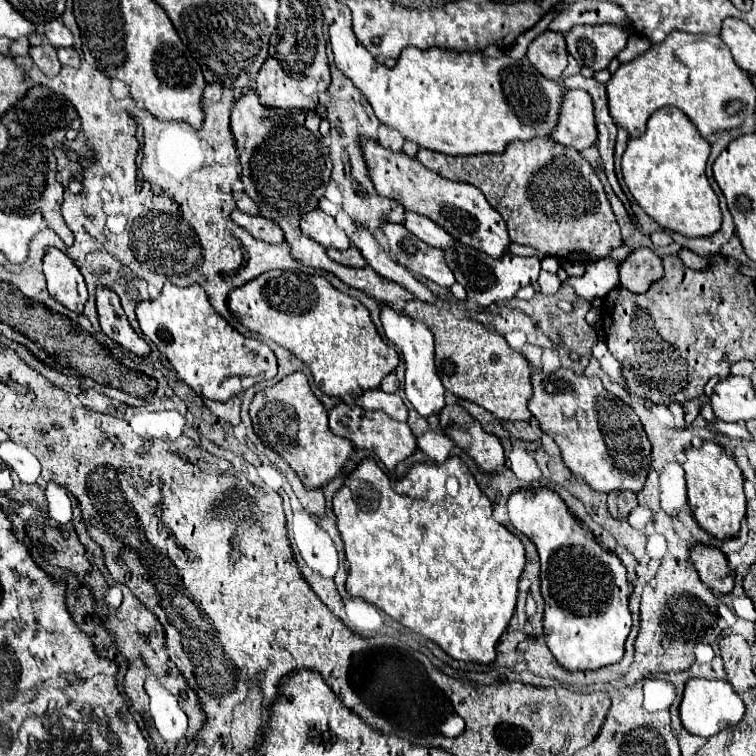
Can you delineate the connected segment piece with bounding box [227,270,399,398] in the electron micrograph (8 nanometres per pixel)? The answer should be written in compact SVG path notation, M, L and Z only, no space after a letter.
M271 270L261 274L259 278L247 282L241 288L235 288L229 298L229 308L235 318L253 332L271 338L279 346L293 352L299 360L303 360L313 374L315 386L323 390L327 396L361 396L371 388L379 388L381 380L391 374L399 364L399 354L383 342L377 334L369 310L353 296L337 290L327 278L311 276L311 274L297 274L289 270Z

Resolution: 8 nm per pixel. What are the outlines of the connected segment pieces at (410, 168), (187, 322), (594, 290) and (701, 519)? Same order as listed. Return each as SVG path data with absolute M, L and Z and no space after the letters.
M361 140L361 148L365 162L369 166L371 180L381 196L397 200L399 204L403 204L405 210L413 210L417 214L431 218L437 226L449 232L463 246L487 252L491 258L501 258L503 254L507 254L507 246L511 244L511 240L507 234L505 220L491 208L487 198L479 192L479 188L465 182L447 180L419 164L415 158L409 158L403 152L397 154L385 150L377 142Z
M165 282L161 296L137 304L137 318L143 336L171 362L179 378L199 396L227 402L231 396L251 388L257 382L271 380L277 374L273 350L255 338L239 334L209 302L199 284L187 288Z
M601 258L595 262L587 264L587 274L582 277L568 277L562 282L571 284L575 288L575 292L585 298L585 300L593 300L593 298L603 298L607 292L611 292L613 288L619 286L619 276L617 276L617 260L613 258Z
M705 442L699 450L691 448L685 452L683 470L687 480L689 506L699 526L719 540L737 536L741 520L745 518L745 494L743 494L743 474L735 464L735 460L729 458L719 444Z

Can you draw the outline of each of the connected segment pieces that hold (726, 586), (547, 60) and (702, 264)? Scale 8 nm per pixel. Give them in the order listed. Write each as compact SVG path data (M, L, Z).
M695 544L691 548L691 560L707 588L717 594L727 594L733 590L735 570L729 566L725 554L719 548Z
M545 30L539 34L527 50L529 62L551 80L557 80L563 70L567 68L567 46L565 46L565 34Z
M686 248L680 251L679 257L687 267L694 270L702 270L708 266L708 260L706 258L702 258Z

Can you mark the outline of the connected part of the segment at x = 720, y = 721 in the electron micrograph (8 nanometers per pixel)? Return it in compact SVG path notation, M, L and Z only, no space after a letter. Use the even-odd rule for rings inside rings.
M693 678L687 682L687 692L683 696L679 710L681 710L681 722L683 722L685 730L689 730L691 734L703 736L703 738L711 738L717 732L741 722L743 714L745 714L745 704L727 680Z

